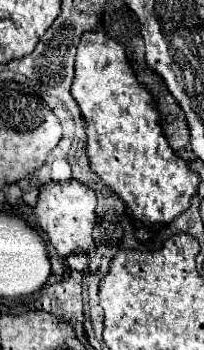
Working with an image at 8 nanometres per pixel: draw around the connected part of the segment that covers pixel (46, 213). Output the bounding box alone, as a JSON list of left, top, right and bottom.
[33,180,97,258]

